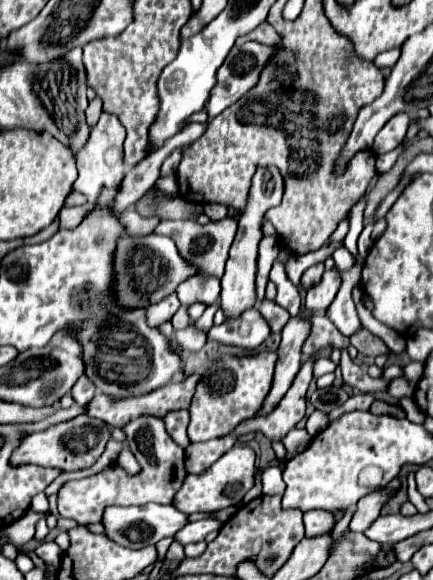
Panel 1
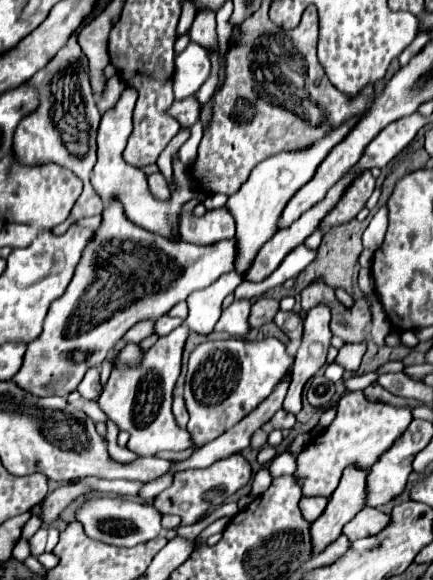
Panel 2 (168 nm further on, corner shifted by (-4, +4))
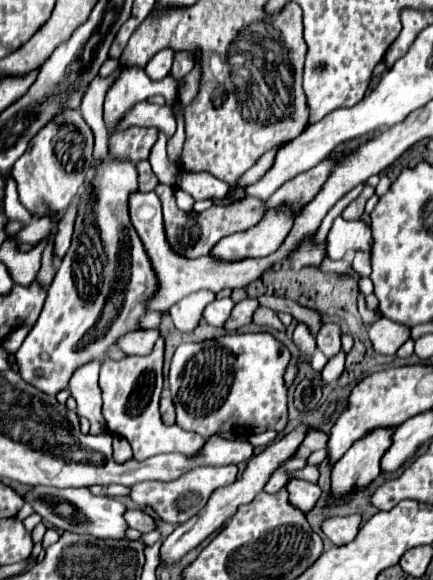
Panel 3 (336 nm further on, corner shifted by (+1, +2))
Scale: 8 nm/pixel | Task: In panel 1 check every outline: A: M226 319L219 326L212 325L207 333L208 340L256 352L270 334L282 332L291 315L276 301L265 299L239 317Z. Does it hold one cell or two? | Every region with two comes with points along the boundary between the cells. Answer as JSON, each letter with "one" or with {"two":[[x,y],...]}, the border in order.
{"A":{"two":[[257,306],[257,310],[272,332]]}}

